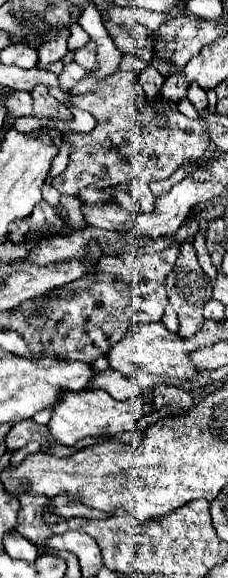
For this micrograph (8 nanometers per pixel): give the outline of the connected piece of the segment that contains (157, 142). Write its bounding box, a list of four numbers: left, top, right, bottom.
[51,72,209,213]

